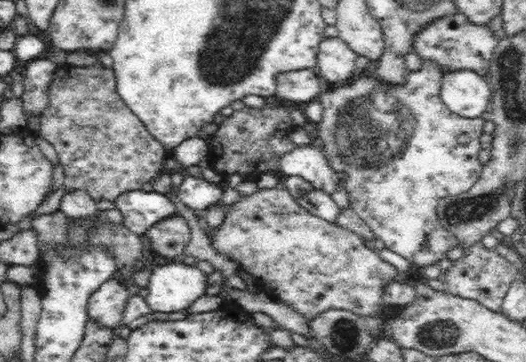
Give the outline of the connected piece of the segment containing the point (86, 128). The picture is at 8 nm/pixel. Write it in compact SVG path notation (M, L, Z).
M101 63L89 67L75 67L65 64L57 68L51 91L49 92L49 109L40 117L39 132L55 148L60 164L64 170L62 186L51 194L46 201L39 204L35 212L25 216L25 220L18 223L20 231L31 229L31 216L33 214L49 214L60 208L60 200L69 191L85 189L97 202L100 200L114 201L124 192L139 190L145 183L152 183L161 173L168 150L158 142L140 119L128 108L117 89L117 80L114 72Z

